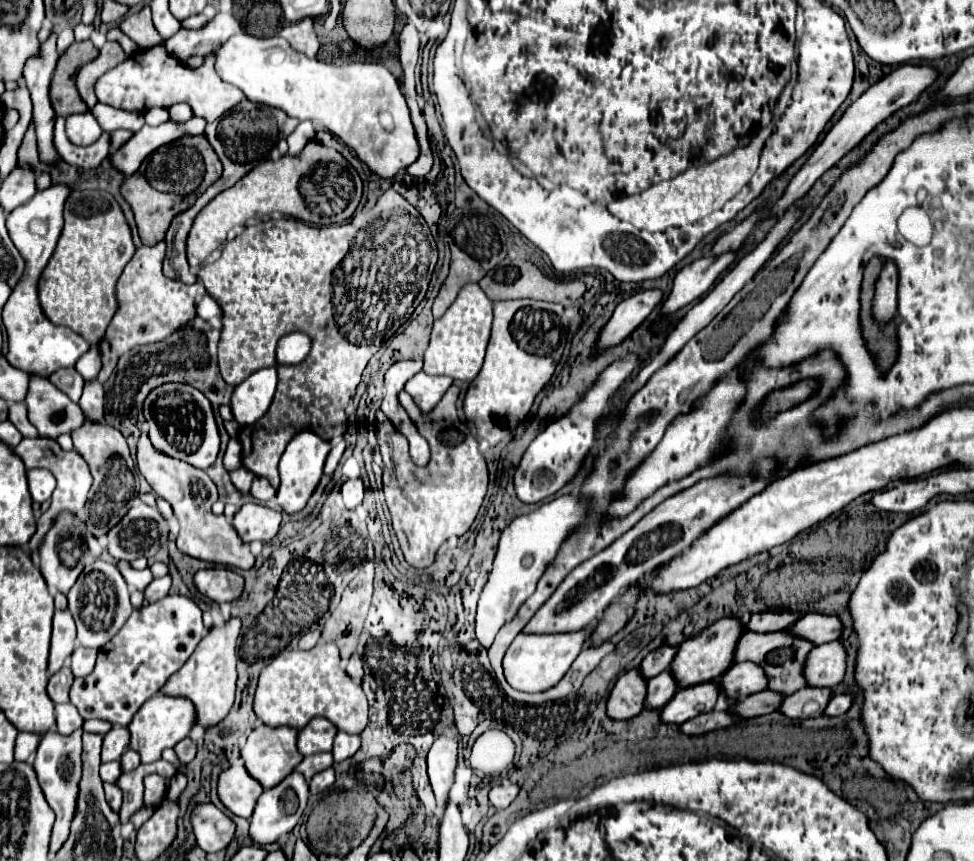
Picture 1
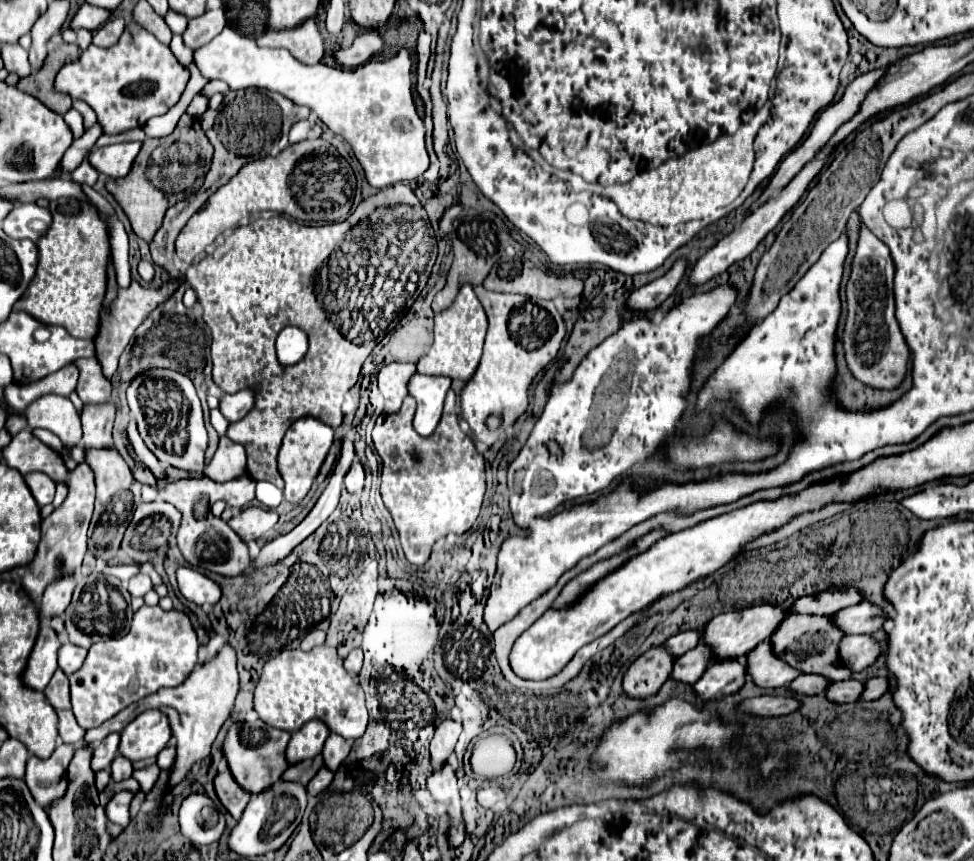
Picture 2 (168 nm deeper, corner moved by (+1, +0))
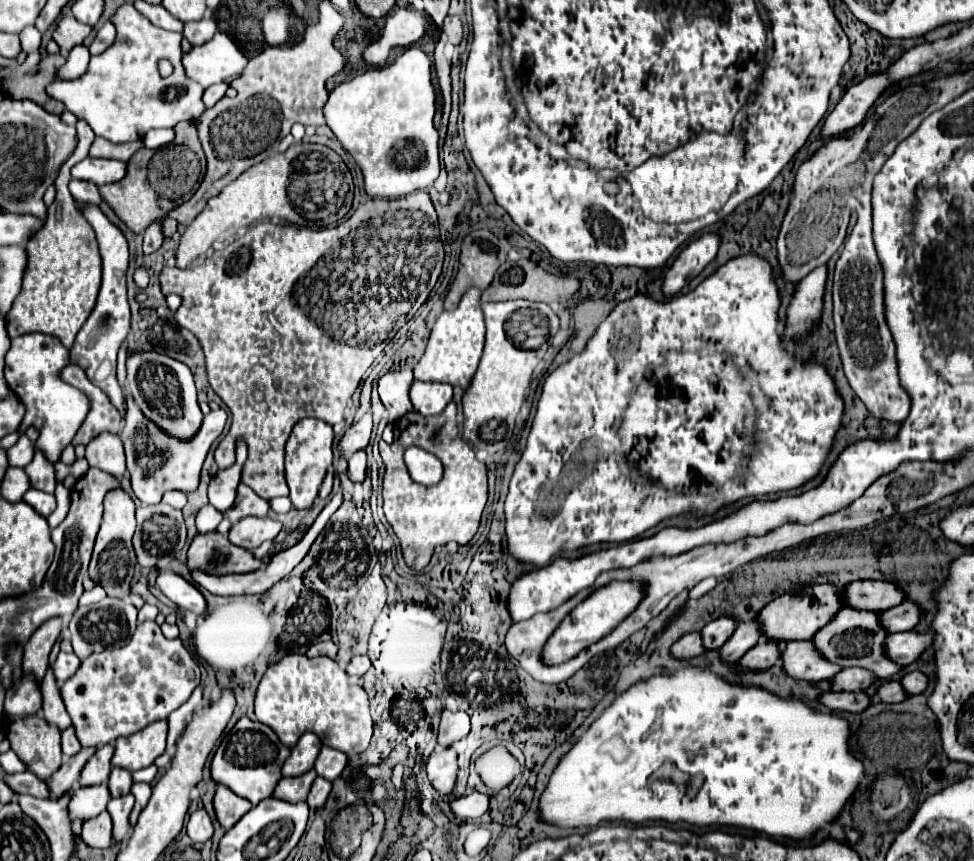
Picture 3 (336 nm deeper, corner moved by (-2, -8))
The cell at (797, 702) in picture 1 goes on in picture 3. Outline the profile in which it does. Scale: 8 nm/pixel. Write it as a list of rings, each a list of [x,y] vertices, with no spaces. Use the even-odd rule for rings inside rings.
[[[888,681],[888,683],[882,683],[880,689],[878,689],[878,699],[882,703],[900,703],[904,701],[908,695],[906,691],[902,689],[902,685],[898,681]]]

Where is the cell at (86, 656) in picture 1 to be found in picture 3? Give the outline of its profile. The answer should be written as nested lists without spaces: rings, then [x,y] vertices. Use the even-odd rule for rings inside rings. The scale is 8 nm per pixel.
[[[60,651],[58,657],[56,657],[56,661],[52,663],[52,673],[54,673],[56,681],[64,683],[66,679],[70,679],[76,673],[78,663],[80,663],[80,659],[74,653],[62,653]]]

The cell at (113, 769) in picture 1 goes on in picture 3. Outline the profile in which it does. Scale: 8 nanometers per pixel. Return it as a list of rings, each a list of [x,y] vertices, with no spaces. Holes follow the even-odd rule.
[[[106,783],[74,789],[68,803],[68,813],[74,821],[86,823],[88,819],[94,819],[96,815],[106,811],[108,799],[110,799],[110,793]]]

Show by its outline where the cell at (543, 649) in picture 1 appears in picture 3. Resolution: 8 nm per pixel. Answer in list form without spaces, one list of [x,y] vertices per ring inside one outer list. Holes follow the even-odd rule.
[[[614,581],[614,585],[606,585],[606,589],[594,591],[594,595],[590,595],[586,601],[582,601],[574,609],[574,613],[570,613],[570,617],[566,617],[566,621],[562,621],[558,631],[554,631],[554,637],[550,637],[550,641],[546,643],[546,649],[542,653],[544,661],[548,665],[568,661],[570,657],[574,657],[574,653],[578,653],[580,649],[586,649],[586,645],[592,645],[594,641],[598,641],[598,637],[604,637],[606,633],[610,633],[610,629],[618,627],[622,617],[626,617],[626,613],[630,613],[630,609],[634,609],[634,605],[638,605],[638,597],[642,597],[642,593],[634,593],[634,589],[630,589],[630,585],[622,585],[618,581]]]

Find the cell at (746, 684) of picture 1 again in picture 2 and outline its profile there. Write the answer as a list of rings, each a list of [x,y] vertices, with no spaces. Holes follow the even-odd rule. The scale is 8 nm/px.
[[[767,641],[759,643],[751,653],[745,657],[745,667],[747,675],[757,687],[767,687],[767,689],[777,689],[787,683],[791,683],[799,673],[795,669],[787,669],[783,661],[771,653],[771,645]]]

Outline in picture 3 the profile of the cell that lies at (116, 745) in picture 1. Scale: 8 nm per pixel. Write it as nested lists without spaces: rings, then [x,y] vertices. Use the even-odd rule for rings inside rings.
[[[104,745],[102,749],[96,749],[96,753],[86,761],[86,765],[80,771],[80,785],[82,787],[90,787],[90,785],[98,785],[98,783],[106,783],[108,781],[108,773],[112,769],[110,759],[114,755],[114,745]]]

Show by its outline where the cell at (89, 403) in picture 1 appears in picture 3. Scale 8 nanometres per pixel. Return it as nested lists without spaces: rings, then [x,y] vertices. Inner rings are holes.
[[[102,433],[102,437],[90,441],[86,447],[86,461],[90,467],[102,469],[114,477],[122,477],[126,473],[122,441],[112,433]]]

